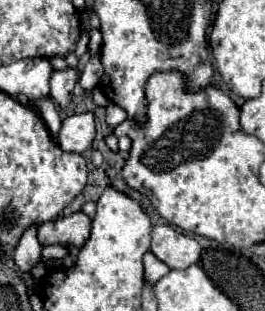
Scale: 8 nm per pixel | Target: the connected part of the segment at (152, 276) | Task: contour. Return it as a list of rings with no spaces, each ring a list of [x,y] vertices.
[[[146,253],[146,257],[144,257],[144,281],[146,281],[146,283],[154,285],[154,283],[156,283],[158,279],[162,279],[168,271],[170,271],[170,269],[168,269],[162,261],[158,261],[152,253]]]

